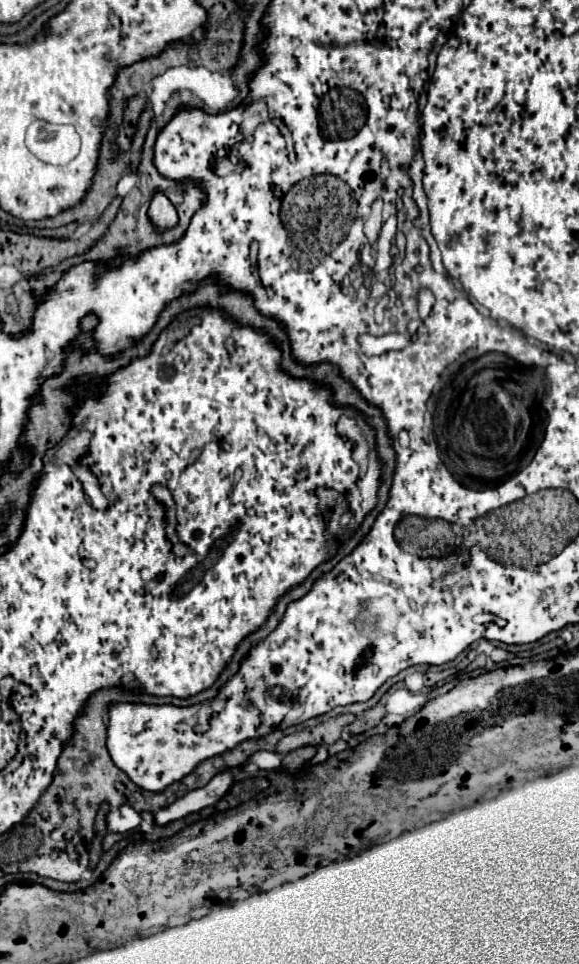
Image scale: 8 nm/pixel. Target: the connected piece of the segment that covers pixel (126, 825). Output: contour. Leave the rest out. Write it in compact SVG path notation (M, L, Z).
M119 805L117 809L105 815L105 821L111 833L125 833L135 829L141 823L141 815L131 805Z

